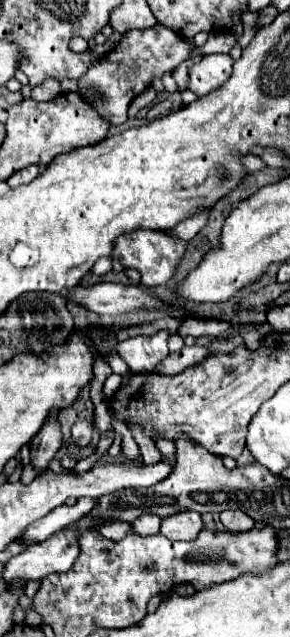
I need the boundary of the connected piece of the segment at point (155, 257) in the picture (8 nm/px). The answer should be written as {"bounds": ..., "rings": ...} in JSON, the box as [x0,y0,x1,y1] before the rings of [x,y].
{"bounds":[112,229,188,287],"rings":[[[134,229],[128,235],[120,235],[116,239],[114,249],[112,249],[112,259],[118,259],[124,269],[136,269],[142,275],[140,283],[144,287],[156,287],[156,285],[166,285],[174,277],[186,247],[188,247],[188,241],[172,237],[166,231]]]}

